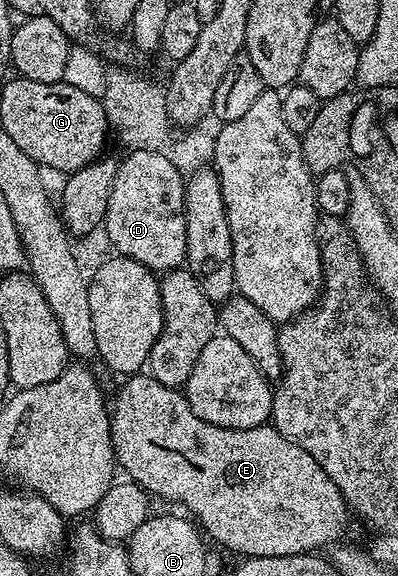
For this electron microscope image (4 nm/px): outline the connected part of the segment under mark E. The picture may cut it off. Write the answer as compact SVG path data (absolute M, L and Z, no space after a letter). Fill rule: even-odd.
M137 373L131 377L125 378L120 387L120 392L116 395L116 412L111 412L110 422L112 425L112 448L116 454L116 462L119 470L125 471L127 478L139 487L143 487L149 496L160 499L169 499L172 503L181 503L185 507L183 510L202 528L203 534L209 540L221 543L228 551L233 551L236 557L290 557L291 555L306 555L315 552L316 547L324 547L327 543L336 545L341 542L340 539L348 531L348 515L350 508L348 503L342 497L338 485L326 477L322 465L306 453L306 449L299 447L294 441L287 439L284 434L277 431L271 425L261 425L254 428L224 428L222 425L211 424L210 421L204 421L194 413L188 404L185 396L177 388L167 387L157 381L153 375L147 373Z

